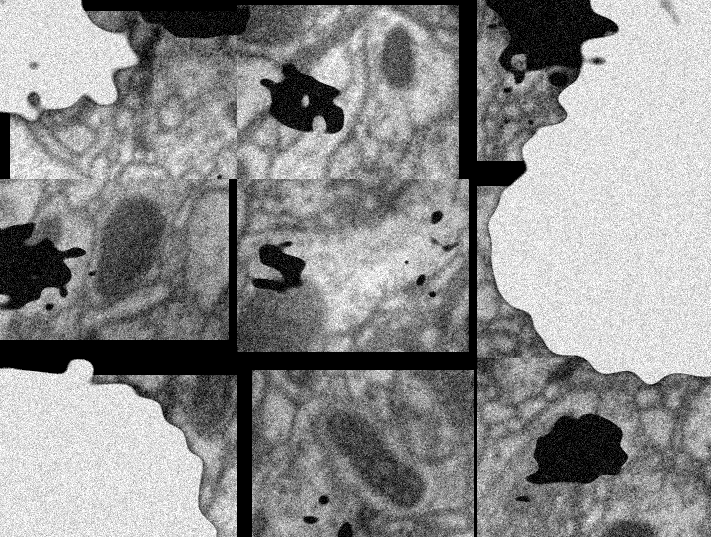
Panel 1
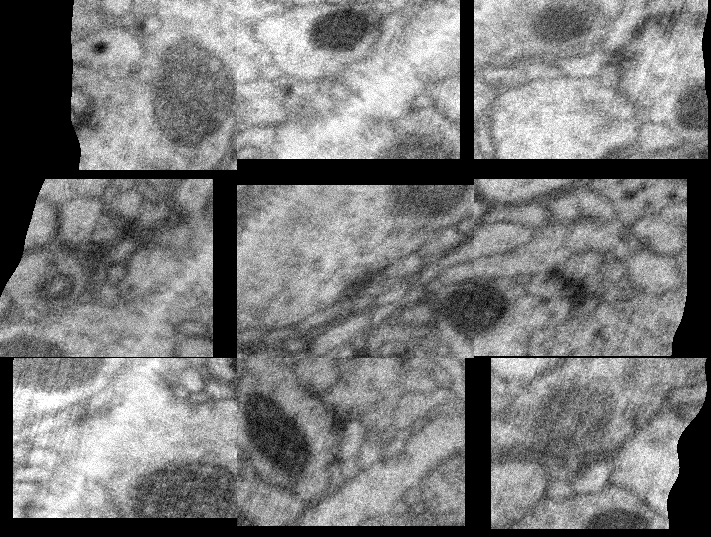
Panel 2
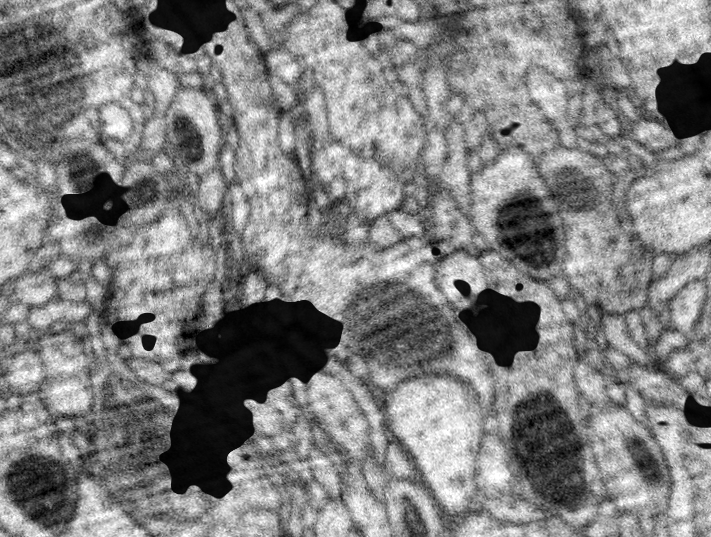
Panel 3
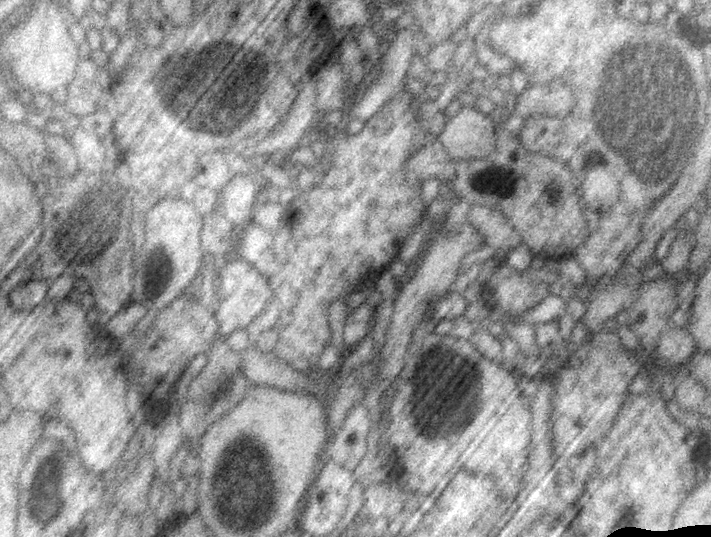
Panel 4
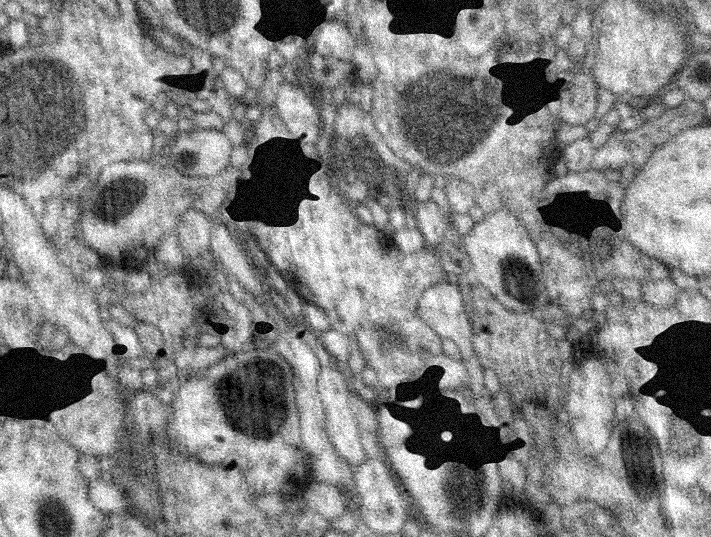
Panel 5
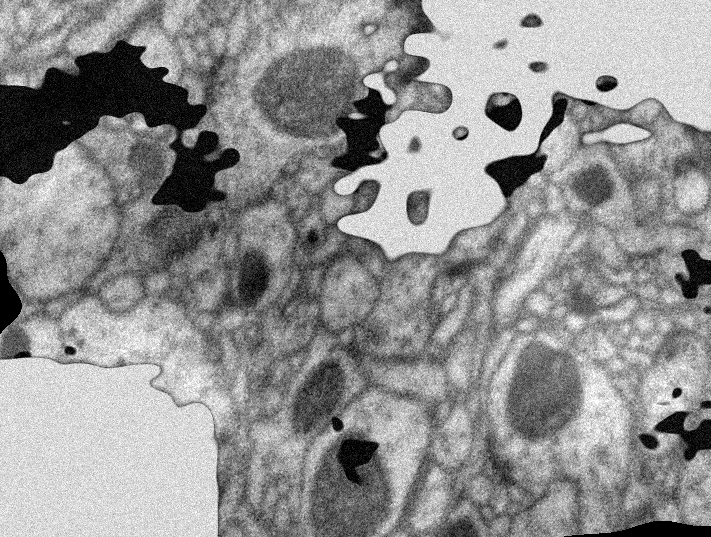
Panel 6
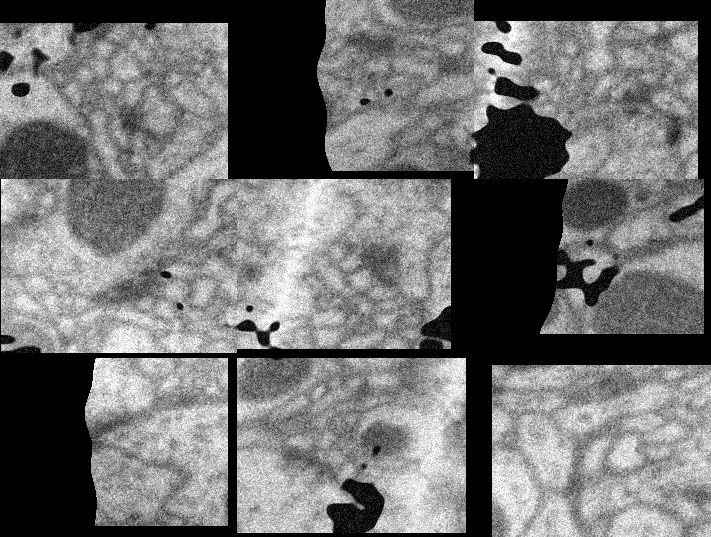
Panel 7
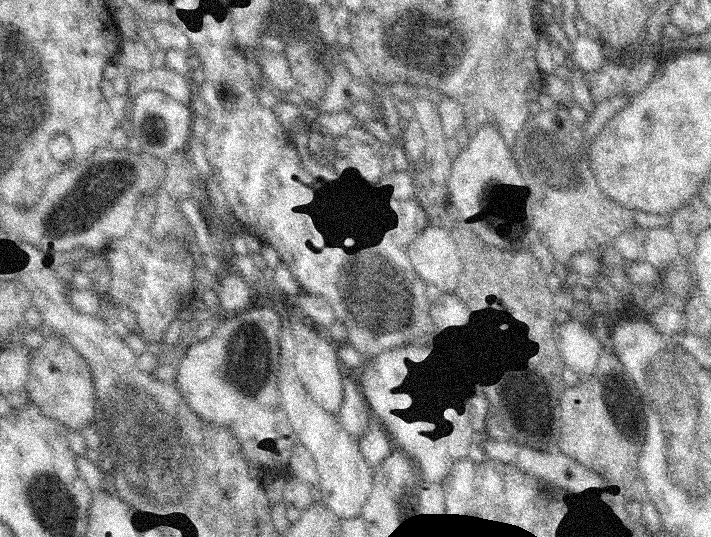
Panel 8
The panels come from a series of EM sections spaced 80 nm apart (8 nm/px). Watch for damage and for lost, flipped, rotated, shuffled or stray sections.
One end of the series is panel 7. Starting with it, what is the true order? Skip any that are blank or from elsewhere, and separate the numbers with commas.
7, 6, 4, 5, 2, 8, 1, 3

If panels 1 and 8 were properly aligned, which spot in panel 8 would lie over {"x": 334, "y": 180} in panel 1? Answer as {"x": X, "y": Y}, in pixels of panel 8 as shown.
{"x": 336, "y": 134}

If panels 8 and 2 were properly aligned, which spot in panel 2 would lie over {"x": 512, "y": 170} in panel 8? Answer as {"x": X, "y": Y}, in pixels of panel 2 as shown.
{"x": 292, "y": 12}

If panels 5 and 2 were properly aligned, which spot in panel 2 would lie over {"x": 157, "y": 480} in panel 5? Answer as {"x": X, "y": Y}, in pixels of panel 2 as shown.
{"x": 588, "y": 415}

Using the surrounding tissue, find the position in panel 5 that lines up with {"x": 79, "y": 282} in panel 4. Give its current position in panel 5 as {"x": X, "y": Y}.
{"x": 599, "y": 282}

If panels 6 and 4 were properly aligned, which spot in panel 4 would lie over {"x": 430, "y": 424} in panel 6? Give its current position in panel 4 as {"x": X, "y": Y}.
{"x": 328, "y": 432}

